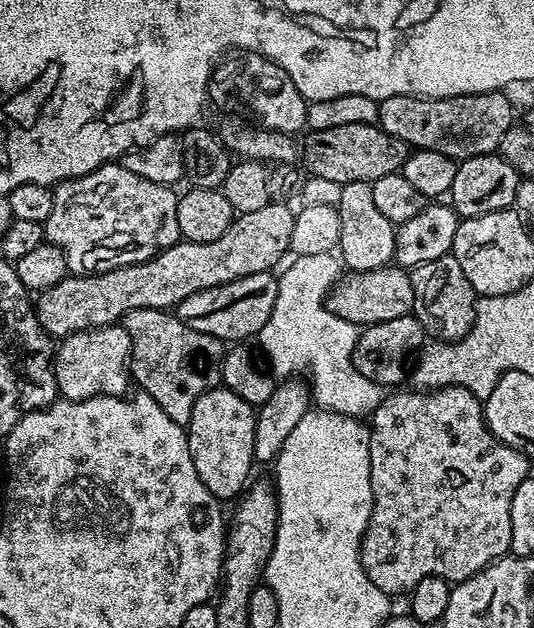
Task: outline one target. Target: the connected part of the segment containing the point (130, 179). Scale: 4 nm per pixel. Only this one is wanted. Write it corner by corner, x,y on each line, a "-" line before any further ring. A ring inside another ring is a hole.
122,162
103,163
93,173
85,173
76,179
67,179
53,191
53,209
49,212
43,233
46,242
65,253
68,272
77,275
100,275
130,263
151,259
167,247
180,242
177,201
180,196
171,187
147,181
137,173
129,173

